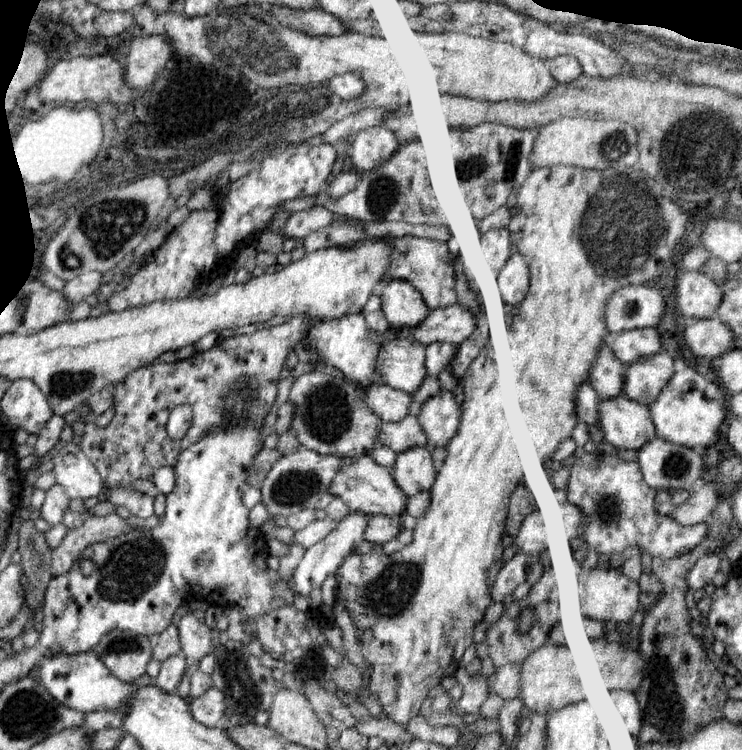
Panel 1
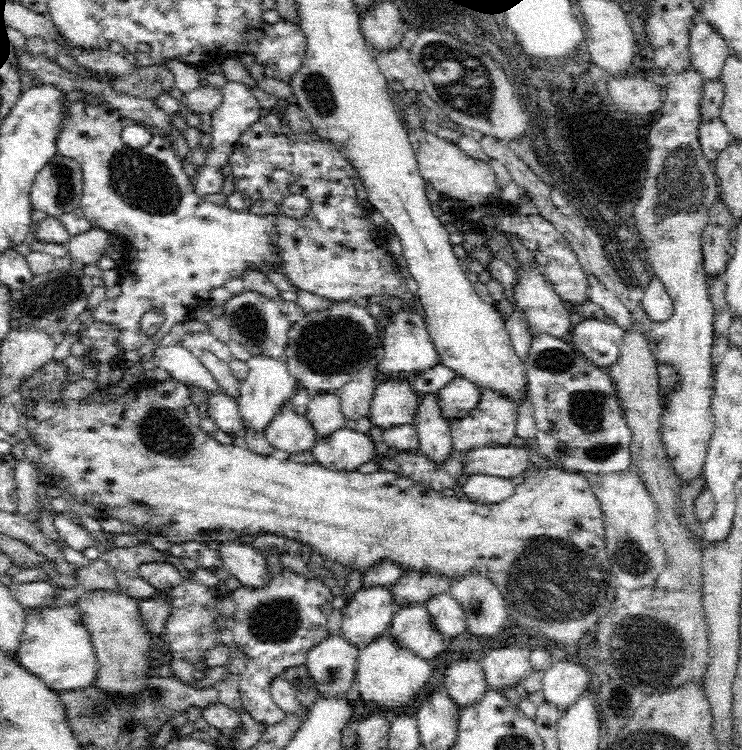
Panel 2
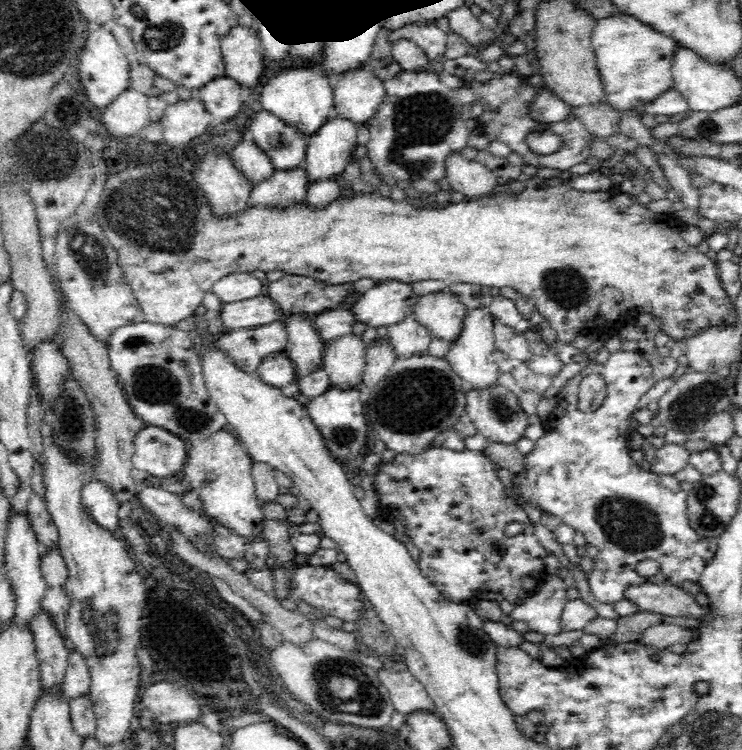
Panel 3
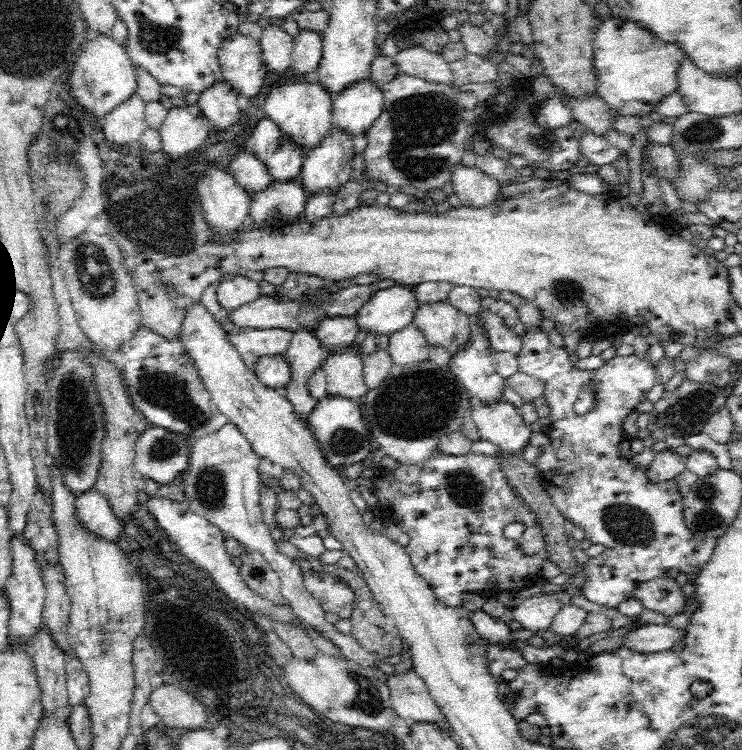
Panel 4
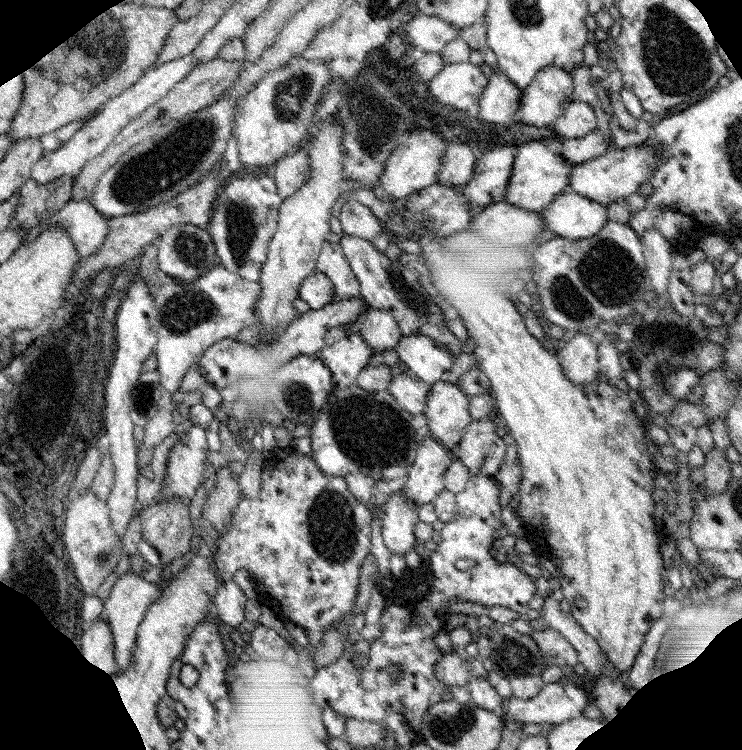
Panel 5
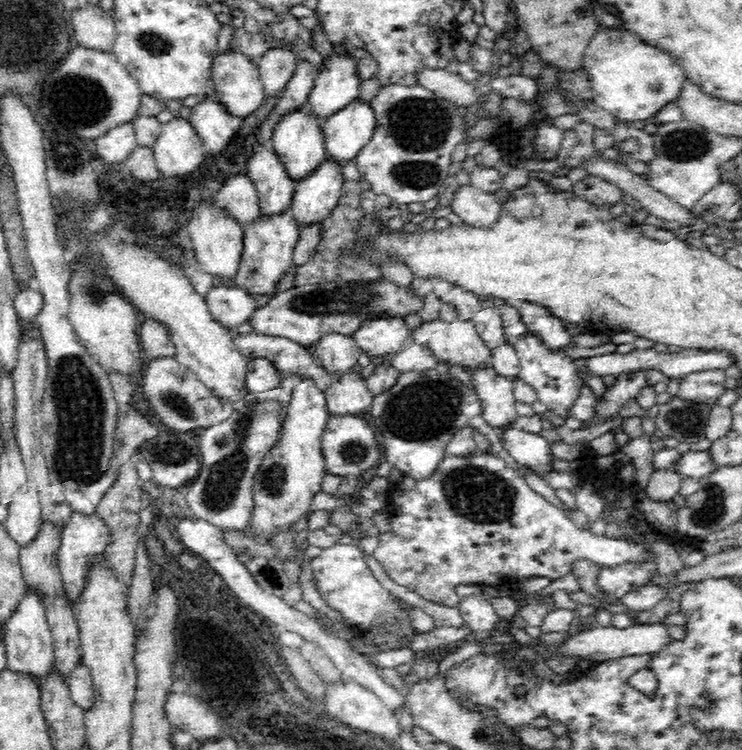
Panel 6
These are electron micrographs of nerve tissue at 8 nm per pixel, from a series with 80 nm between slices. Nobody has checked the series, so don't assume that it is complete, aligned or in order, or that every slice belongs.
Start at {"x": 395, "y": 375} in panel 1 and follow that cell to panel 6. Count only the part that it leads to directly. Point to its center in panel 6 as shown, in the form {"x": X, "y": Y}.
{"x": 349, "y": 395}

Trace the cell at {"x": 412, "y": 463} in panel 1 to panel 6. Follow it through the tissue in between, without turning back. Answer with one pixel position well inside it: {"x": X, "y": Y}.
{"x": 456, "y": 341}

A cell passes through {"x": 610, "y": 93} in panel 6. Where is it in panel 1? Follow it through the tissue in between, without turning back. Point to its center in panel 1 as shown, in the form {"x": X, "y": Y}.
{"x": 583, "y": 737}

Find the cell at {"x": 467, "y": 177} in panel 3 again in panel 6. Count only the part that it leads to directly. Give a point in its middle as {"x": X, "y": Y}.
{"x": 477, "y": 208}

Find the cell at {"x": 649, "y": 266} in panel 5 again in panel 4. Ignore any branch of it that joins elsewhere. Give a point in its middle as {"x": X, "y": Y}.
{"x": 417, "y": 62}

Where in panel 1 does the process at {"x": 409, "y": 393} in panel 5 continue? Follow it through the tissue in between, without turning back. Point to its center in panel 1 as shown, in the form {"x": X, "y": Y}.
{"x": 400, "y": 437}

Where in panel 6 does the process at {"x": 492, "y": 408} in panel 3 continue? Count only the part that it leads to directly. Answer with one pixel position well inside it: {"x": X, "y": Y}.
{"x": 532, "y": 452}

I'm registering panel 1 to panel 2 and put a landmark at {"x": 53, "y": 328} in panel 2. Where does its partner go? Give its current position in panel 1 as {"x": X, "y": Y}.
{"x": 264, "y": 681}

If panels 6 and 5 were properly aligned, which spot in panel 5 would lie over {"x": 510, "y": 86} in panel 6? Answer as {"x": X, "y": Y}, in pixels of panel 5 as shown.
{"x": 692, "y": 327}

